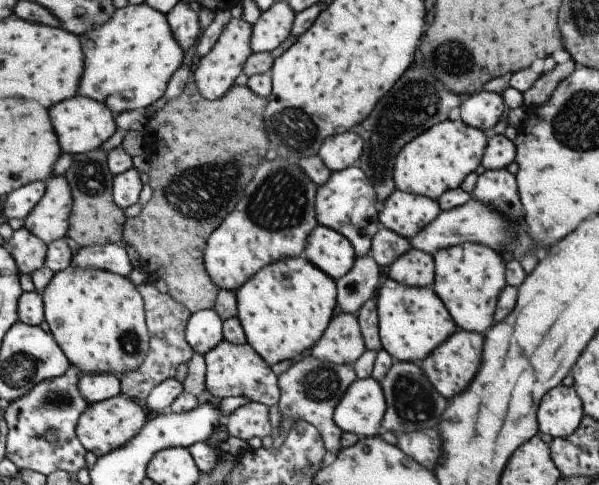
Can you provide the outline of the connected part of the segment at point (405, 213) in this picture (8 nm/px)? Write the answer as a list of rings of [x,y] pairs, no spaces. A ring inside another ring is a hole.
[[[396,189],[383,200],[377,219],[379,226],[409,239],[430,224],[440,211],[437,201]]]

